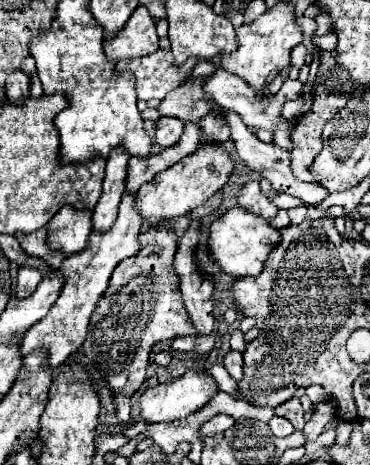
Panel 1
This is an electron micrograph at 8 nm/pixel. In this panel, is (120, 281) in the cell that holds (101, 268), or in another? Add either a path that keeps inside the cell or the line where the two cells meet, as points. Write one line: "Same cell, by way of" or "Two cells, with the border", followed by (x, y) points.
Two cells, with the border (80, 350), (87, 337), (90, 317), (96, 308), (100, 295), (107, 291), (110, 277), (116, 265), (120, 261), (136, 255), (141, 249)

